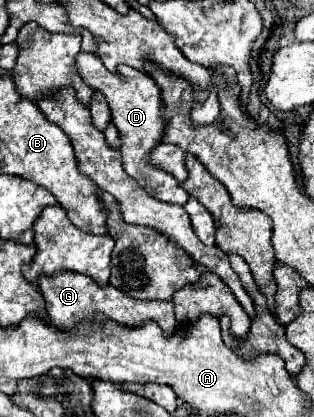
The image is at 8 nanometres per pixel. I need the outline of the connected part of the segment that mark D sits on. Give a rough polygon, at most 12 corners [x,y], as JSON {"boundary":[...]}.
{"boundary":[[76,57],[80,77],[104,93],[126,173],[152,197],[184,205],[188,193],[148,165],[162,141],[158,85],[142,71],[106,71]]}

